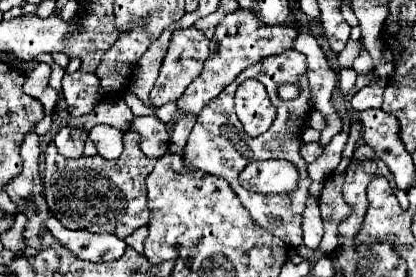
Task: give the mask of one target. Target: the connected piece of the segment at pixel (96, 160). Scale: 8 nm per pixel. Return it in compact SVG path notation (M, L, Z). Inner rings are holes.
M127 131L123 143L123 153L115 161L107 161L101 155L67 159L57 153L53 141L47 145L43 193L51 215L57 217L67 229L113 233L125 239L135 229L149 223L145 179L153 171L155 159L149 159L139 149L139 135L135 131Z

